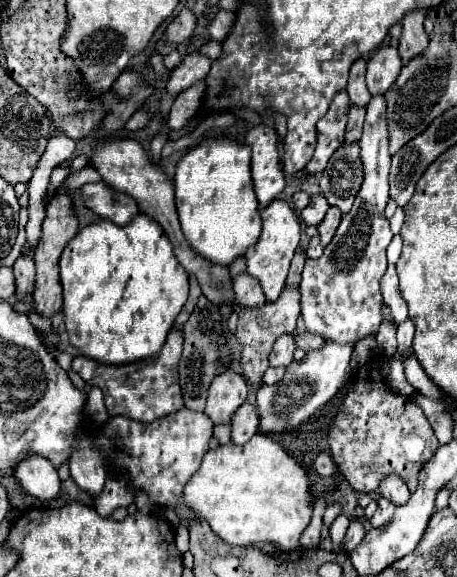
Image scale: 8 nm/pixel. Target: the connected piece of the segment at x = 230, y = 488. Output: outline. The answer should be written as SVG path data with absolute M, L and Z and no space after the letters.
M256 434L240 446L230 442L206 452L198 472L184 488L184 502L194 514L200 514L224 542L236 546L274 542L284 550L296 550L312 518L306 470L266 434Z

